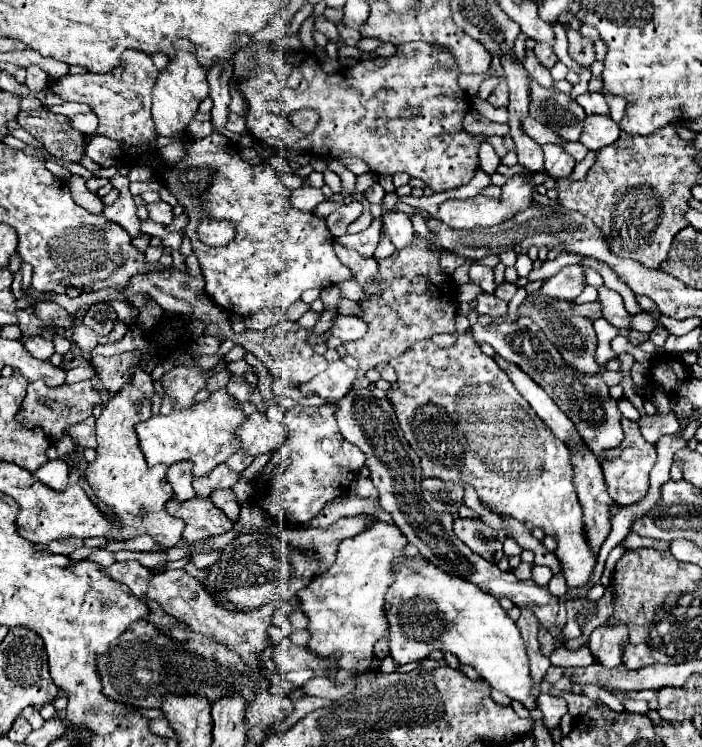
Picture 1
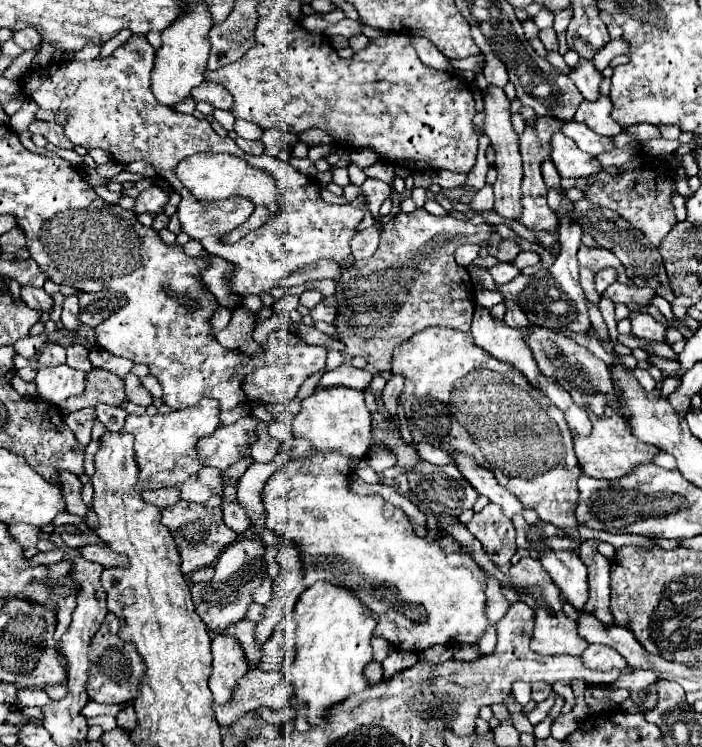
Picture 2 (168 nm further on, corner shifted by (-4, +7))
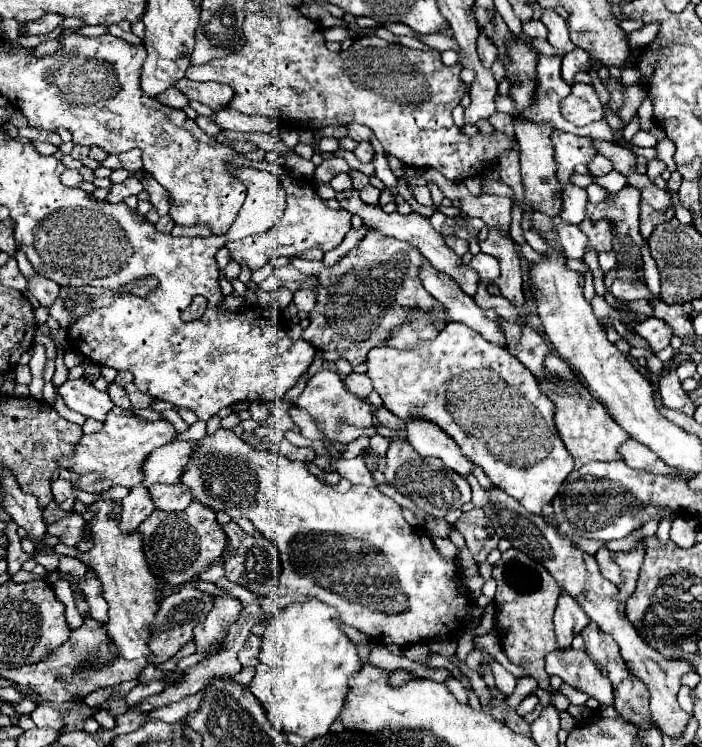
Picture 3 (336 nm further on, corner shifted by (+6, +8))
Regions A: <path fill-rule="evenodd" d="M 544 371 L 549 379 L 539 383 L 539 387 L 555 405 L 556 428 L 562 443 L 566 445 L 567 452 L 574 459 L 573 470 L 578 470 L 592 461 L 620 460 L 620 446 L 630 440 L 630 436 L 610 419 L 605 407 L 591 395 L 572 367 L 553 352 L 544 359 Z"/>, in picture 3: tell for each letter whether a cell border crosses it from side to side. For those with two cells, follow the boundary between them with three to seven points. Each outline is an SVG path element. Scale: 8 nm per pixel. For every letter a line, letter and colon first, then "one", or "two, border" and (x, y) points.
A: one

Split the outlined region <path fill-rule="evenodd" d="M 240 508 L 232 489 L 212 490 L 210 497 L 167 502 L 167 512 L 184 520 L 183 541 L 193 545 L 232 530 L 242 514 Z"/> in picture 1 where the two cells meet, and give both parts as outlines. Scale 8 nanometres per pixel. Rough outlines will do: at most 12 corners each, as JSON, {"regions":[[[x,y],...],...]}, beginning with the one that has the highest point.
{"regions":[[[232,489],[212,490],[209,498],[234,522],[242,514]],[[209,497],[168,501],[184,520],[183,541],[199,545],[235,522]]]}

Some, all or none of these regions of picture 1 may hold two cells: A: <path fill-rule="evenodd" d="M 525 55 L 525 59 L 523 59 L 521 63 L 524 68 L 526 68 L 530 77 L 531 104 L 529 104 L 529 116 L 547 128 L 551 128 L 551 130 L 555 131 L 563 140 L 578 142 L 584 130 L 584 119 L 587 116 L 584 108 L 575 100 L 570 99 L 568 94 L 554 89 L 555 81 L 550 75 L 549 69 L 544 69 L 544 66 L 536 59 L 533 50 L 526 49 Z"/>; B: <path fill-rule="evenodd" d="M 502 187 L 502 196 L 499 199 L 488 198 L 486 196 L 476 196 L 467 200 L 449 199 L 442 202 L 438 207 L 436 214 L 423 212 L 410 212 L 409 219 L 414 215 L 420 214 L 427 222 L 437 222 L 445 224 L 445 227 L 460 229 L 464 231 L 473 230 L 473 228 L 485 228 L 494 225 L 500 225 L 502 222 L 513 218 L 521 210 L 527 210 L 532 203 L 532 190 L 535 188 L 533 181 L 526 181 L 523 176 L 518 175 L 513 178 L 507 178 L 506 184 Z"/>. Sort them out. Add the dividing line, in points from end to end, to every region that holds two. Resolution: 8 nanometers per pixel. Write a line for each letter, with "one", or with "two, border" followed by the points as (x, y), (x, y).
A: two, border (530, 77), (540, 85), (553, 89)
B: one

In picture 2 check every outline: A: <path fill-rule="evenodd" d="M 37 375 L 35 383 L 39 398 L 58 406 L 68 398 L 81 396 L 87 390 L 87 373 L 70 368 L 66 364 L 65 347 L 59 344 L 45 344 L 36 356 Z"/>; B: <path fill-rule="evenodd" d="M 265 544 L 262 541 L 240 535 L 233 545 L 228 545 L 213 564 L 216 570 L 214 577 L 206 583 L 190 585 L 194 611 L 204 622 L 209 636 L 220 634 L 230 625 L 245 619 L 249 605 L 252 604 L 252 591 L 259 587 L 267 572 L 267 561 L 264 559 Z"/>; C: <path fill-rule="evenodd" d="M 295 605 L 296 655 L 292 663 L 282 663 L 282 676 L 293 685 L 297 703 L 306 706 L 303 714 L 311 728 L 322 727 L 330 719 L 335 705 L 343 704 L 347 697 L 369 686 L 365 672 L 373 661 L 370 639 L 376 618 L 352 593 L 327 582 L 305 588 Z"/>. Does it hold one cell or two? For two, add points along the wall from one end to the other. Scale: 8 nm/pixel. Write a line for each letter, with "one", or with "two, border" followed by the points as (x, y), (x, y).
A: two, border (64, 364), (50, 367), (37, 368)
B: one
C: one

